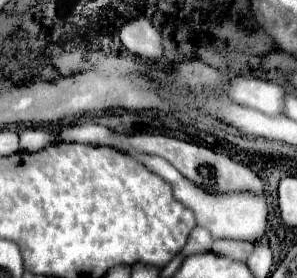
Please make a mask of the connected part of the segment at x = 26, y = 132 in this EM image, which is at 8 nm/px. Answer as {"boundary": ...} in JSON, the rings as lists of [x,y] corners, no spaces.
{"boundary":[[[28,127],[20,131],[20,149],[34,153],[38,149],[48,147],[48,131],[40,127]]]}

